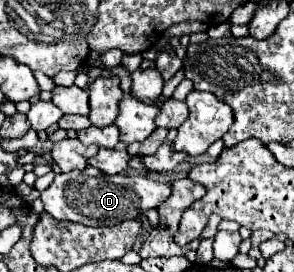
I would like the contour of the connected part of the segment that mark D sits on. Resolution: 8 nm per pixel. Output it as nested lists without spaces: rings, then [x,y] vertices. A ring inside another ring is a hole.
[[[88,165],[82,171],[76,169],[70,173],[56,175],[50,187],[38,191],[38,195],[44,203],[44,211],[50,213],[54,219],[100,227],[100,225],[116,225],[120,221],[134,219],[138,217],[138,209],[146,211],[150,207],[158,207],[166,197],[170,197],[170,185],[152,181],[144,175],[106,175],[96,167]]]

